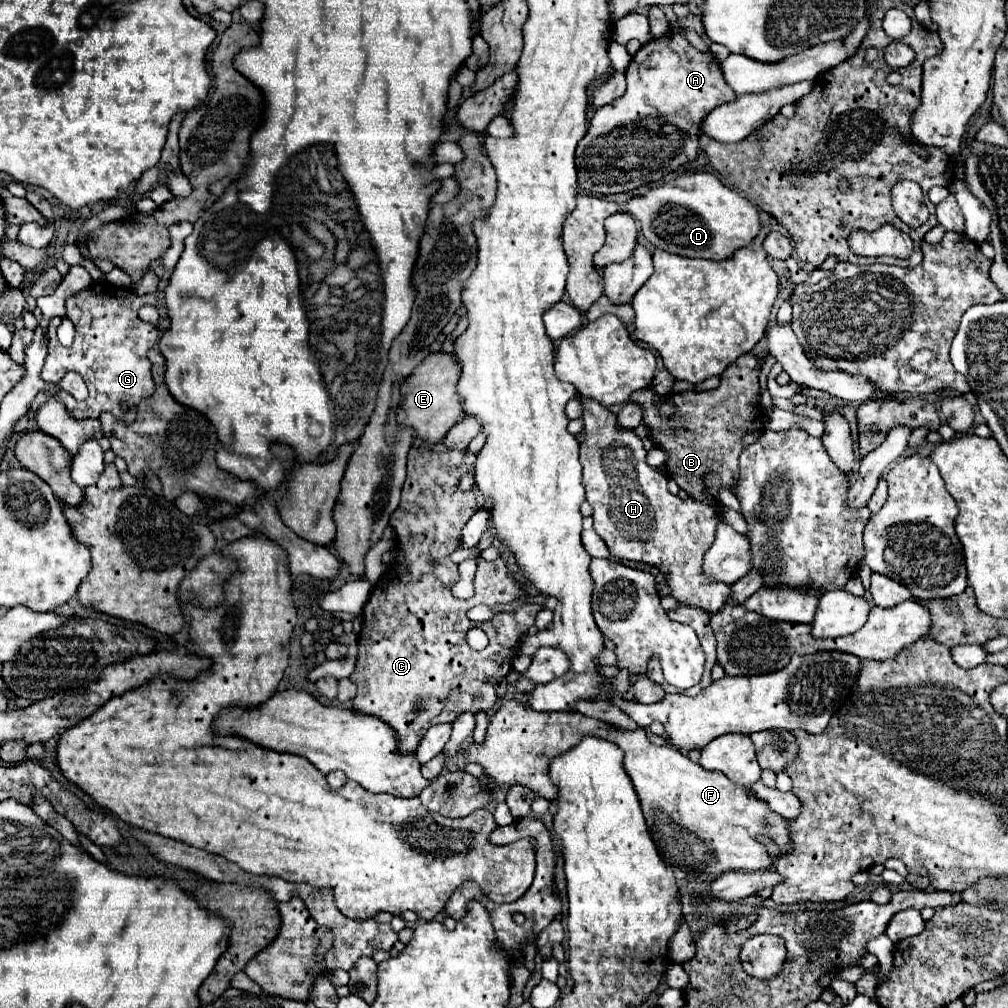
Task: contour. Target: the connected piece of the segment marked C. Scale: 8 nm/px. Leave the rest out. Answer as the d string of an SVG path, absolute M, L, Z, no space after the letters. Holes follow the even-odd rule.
M413 447L409 451L407 479L403 485L401 503L389 521L389 525L397 533L395 547L399 549L401 559L389 565L389 569L379 579L381 583L373 585L371 597L363 607L363 629L359 633L357 669L351 675L351 681L359 689L357 697L353 699L353 709L377 715L385 723L389 723L399 735L403 753L415 751L429 727L437 723L453 723L455 717L461 715L463 711L479 713L495 705L497 701L495 687L487 679L507 677L507 673L511 671L511 663L519 653L521 637L529 631L529 627L535 623L535 615L543 609L535 603L525 603L511 613L497 613L495 619L481 625L471 623L465 617L465 613L479 603L497 605L497 603L509 603L527 597L521 591L521 585L509 573L507 561L503 559L485 561L479 557L477 573L475 573L475 595L467 601L455 599L451 595L451 585L459 579L459 571L457 565L451 561L451 553L461 545L461 529L471 519L471 515L479 509L475 493L461 491L457 483L461 481L463 475L475 473L475 459L477 453L471 453L469 449L451 451L451 449L435 449L435 447ZM471 627L479 627L487 633L489 645L483 651L473 651L467 645L467 631Z

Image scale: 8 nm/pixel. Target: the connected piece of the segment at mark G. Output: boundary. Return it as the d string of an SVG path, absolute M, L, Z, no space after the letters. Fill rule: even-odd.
M95 281L89 289L67 299L67 319L75 325L75 341L71 347L63 347L55 335L61 319L53 319L49 325L49 355L41 375L45 383L53 385L57 385L67 371L77 371L85 379L89 389L89 397L85 401L75 401L65 391L57 393L73 417L99 417L107 411L129 423L135 419L139 401L153 395L155 383L151 377L151 361L147 359L147 351L157 343L159 331L151 323L143 323L137 317L137 309L145 303L155 305L155 301L155 295L139 297L133 289L115 287L107 281ZM121 403L127 403L129 409L123 411Z

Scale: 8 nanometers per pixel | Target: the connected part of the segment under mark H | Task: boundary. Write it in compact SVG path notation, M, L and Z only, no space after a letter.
M581 399L583 405L583 421L585 421L585 439L581 441L581 465L583 465L583 487L587 491L587 501L593 505L595 513L595 531L607 543L609 551L617 559L647 563L657 567L667 577L669 595L677 599L681 605L699 607L707 613L719 611L731 595L731 585L723 581L713 581L703 575L703 555L711 547L715 539L717 513L709 503L697 503L695 499L681 501L677 495L667 491L667 477L659 469L651 469L645 461L647 451L643 449L643 441L633 431L617 431L617 419L607 409L601 407L593 399Z

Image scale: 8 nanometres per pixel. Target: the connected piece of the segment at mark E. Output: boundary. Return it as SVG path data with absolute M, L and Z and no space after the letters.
M439 351L425 357L425 361L409 375L403 383L403 401L397 413L397 421L413 427L417 435L421 435L429 443L439 443L445 433L463 419L463 401L457 395L457 381L461 377L461 363L455 355Z

